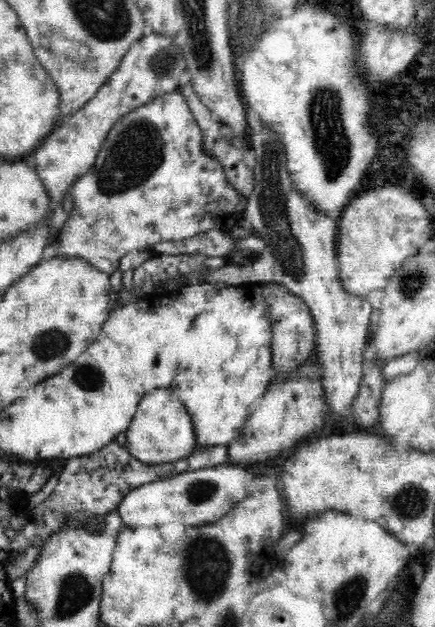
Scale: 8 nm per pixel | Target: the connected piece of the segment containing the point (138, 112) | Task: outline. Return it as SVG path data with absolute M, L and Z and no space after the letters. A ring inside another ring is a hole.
M174 91L151 99L148 103L126 112L103 139L101 150L94 165L72 185L73 208L63 227L56 231L57 257L88 259L98 271L114 273L119 269L119 259L132 250L150 250L153 243L194 237L197 233L212 228L229 232L242 216L237 214L240 193L228 183L220 162L210 157L203 148L203 135L185 97ZM106 223L106 233L100 237L94 227Z

